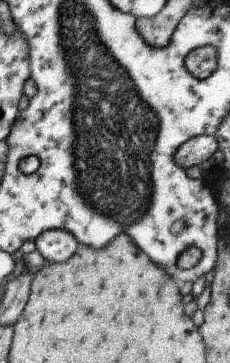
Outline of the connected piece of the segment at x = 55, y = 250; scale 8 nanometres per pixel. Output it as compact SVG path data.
M50 229L41 232L35 238L35 249L48 263L61 263L74 254L78 246L74 236L62 229Z

